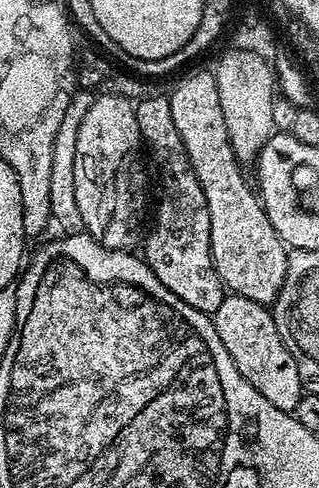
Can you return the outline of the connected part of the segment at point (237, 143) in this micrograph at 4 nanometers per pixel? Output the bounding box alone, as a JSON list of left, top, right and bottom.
[212,48,275,163]

